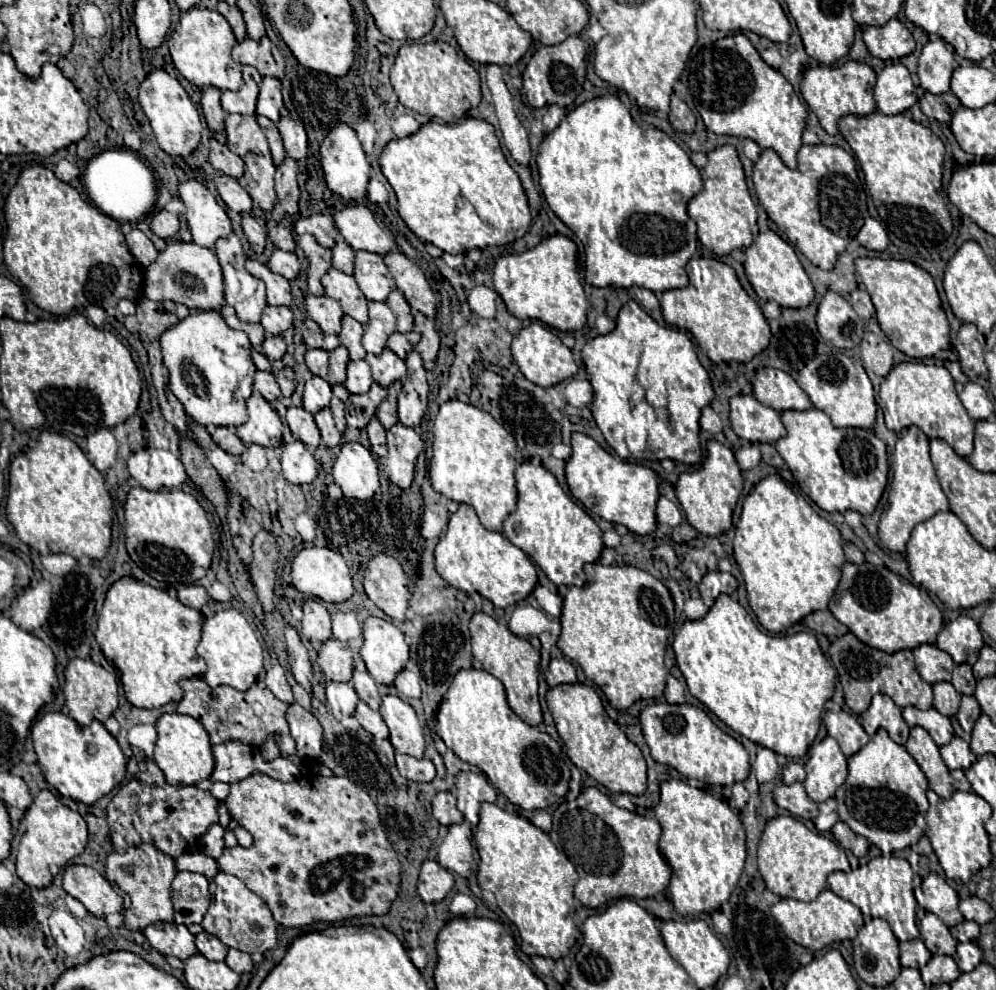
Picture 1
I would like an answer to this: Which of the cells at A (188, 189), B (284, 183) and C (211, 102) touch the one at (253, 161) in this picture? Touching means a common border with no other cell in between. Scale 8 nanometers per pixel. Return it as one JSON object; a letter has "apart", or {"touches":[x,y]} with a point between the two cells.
{"A":"apart","B":{"touches":[274,188]},"C":"apart"}

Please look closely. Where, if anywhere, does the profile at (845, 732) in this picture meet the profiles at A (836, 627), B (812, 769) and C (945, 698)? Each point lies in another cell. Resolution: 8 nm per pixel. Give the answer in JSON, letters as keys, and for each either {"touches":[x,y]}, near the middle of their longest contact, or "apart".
{"A":"apart","B":{"touches":[838,745]},"C":"apart"}

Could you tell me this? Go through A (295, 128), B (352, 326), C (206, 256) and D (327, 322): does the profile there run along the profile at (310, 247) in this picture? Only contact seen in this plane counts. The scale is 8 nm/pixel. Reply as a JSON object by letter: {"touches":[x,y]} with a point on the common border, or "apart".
{"A":"apart","B":"apart","C":"apart","D":{"touches":[315,294]}}

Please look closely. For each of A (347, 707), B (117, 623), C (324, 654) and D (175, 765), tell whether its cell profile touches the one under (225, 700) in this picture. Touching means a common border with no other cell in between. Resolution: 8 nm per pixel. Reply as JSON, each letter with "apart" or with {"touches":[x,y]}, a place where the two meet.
{"A":"apart","B":{"touches":[181,686]},"C":"apart","D":{"touches":[199,722]}}

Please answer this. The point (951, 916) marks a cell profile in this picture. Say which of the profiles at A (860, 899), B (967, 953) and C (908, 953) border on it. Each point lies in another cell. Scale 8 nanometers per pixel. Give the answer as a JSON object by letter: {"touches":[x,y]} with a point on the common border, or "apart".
{"A":{"touches":[918,903]},"B":"apart","C":"apart"}

